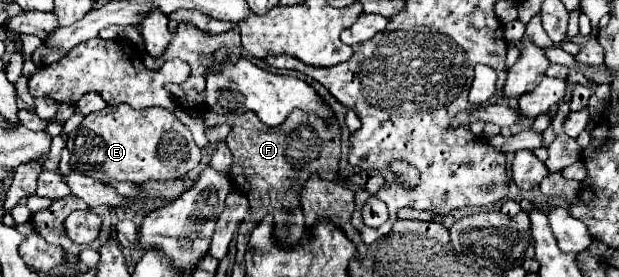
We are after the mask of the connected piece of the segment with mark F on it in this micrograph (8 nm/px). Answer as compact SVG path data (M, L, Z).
M208 112L204 124L216 126L230 122L232 132L226 138L230 152L234 154L230 184L242 192L250 202L250 212L244 222L260 224L266 216L274 218L274 240L286 248L302 242L306 234L304 214L300 208L300 188L308 176L318 174L322 180L334 180L340 158L340 126L336 120L326 124L306 112L292 112L278 128L266 128L254 112L218 116Z

